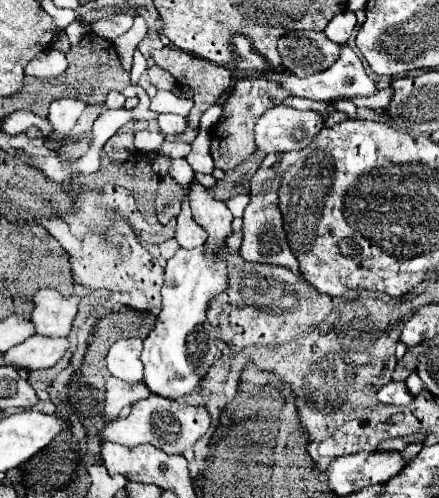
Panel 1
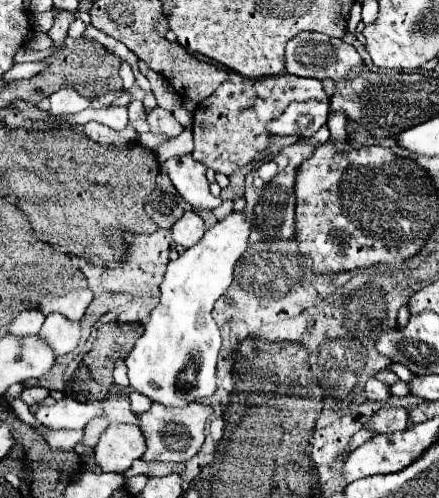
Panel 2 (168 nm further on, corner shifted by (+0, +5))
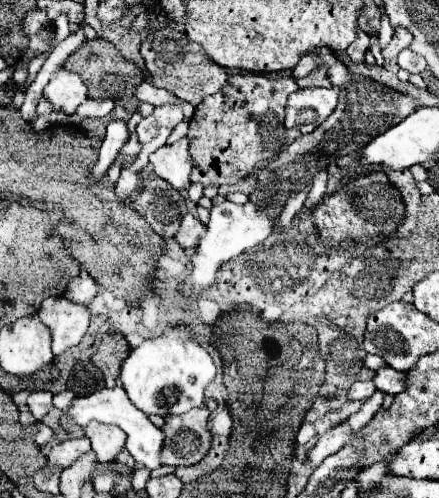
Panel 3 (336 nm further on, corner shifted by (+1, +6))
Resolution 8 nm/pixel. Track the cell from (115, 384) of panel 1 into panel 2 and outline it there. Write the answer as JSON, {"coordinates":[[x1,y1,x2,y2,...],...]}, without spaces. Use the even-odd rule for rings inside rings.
{"coordinates":[[94,418,86,428,84,428,84,438,82,438,82,444,88,446,88,448,94,448,98,438,100,438,100,432,108,426,108,420,104,418]]}

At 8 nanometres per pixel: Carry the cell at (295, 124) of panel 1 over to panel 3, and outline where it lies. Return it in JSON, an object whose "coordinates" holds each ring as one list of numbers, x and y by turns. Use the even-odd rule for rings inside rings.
{"coordinates":[[337,87,295,91,293,95,289,95,285,107,285,127,299,129,301,133,311,133,333,113,337,97]]}

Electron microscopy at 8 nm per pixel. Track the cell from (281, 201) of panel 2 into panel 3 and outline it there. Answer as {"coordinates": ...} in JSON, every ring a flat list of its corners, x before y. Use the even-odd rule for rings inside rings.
{"coordinates":[[313,49,313,53,303,53,299,57,299,63,293,69,293,77,301,79,307,77,313,69,327,67,327,77,333,87,339,87,341,91,349,91,349,103,339,103,335,111,309,135,297,137,293,143,289,143,275,161,267,163,257,173,257,185,249,195,249,201,257,205,257,209,277,209,277,221,281,211,287,205,287,199,295,197,299,191,303,191,313,181,313,173,327,167,335,159,343,155,353,155,361,147,365,147,373,137,381,135,385,129,391,129,397,125,397,121,403,121,409,113,419,109,419,99,413,95,399,93,383,83,377,83,363,75,351,75,347,65,333,53,333,49]]}

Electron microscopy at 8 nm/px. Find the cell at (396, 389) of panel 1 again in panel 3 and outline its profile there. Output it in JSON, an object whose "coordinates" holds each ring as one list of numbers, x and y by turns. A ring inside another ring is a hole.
{"coordinates":[[357,381,357,383,353,383,351,385,351,389,349,389,349,399,361,399,361,401,365,401,365,399,369,399,373,393,377,391,377,387,373,385,373,381]]}

